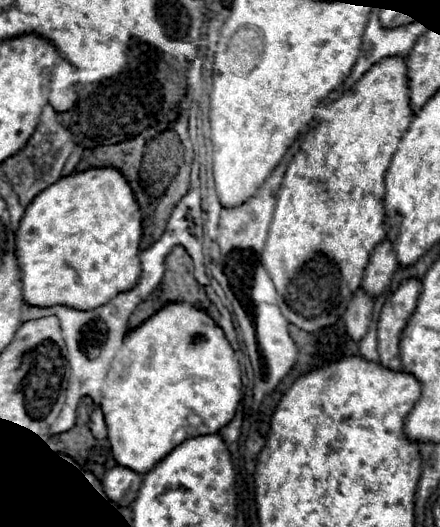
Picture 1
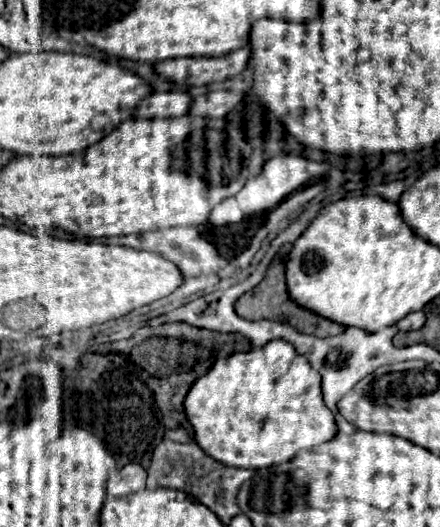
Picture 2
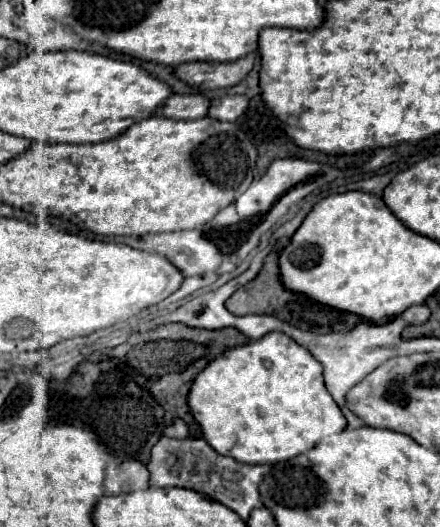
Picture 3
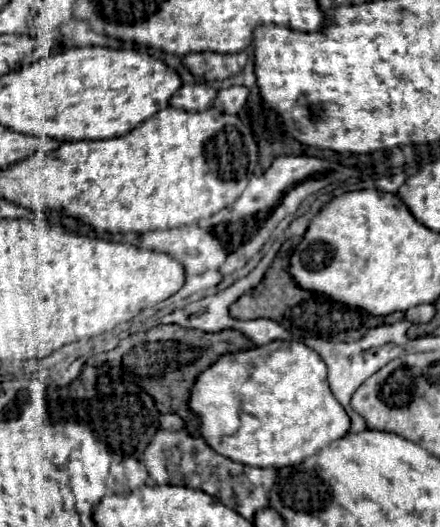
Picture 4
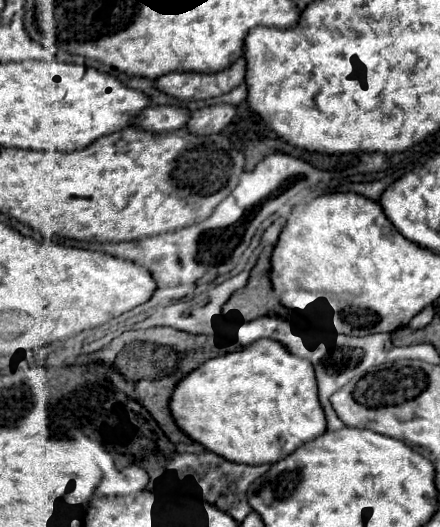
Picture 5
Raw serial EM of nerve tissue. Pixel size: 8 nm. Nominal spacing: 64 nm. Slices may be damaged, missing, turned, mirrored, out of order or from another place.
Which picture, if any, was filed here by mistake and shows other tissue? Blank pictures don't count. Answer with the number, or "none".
none

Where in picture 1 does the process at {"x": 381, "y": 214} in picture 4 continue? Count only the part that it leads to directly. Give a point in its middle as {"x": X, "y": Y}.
{"x": 173, "y": 378}

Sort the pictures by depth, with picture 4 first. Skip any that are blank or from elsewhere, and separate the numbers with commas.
4, 3, 2, 1, 5

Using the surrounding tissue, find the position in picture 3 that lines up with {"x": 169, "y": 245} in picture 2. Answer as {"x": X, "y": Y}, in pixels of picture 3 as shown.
{"x": 167, "y": 249}

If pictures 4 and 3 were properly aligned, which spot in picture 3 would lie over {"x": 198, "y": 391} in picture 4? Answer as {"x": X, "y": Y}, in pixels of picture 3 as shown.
{"x": 204, "y": 389}

